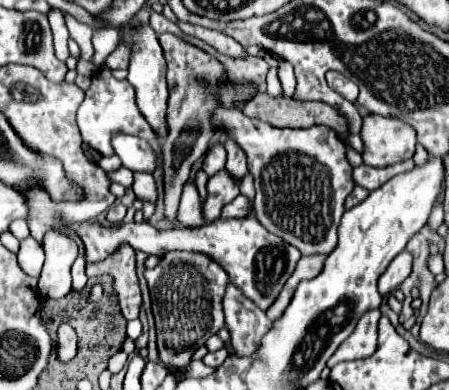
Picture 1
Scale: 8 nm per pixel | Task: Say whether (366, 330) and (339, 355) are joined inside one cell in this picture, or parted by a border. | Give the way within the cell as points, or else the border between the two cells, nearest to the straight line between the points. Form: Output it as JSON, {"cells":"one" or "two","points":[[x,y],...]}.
{"cells":"one","points":[[356,347]]}

